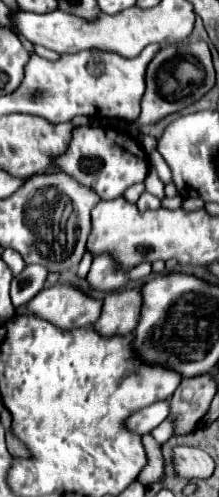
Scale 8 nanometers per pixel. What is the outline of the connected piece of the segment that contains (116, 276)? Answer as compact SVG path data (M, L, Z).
M100 255L100 257L96 257L96 259L92 261L90 273L88 273L88 277L86 277L86 281L88 281L88 285L90 285L92 289L96 289L96 291L106 291L106 293L116 291L116 289L124 283L124 279L126 279L126 273L120 271L120 269L114 265L114 261L112 261L110 257L106 257L106 255Z

